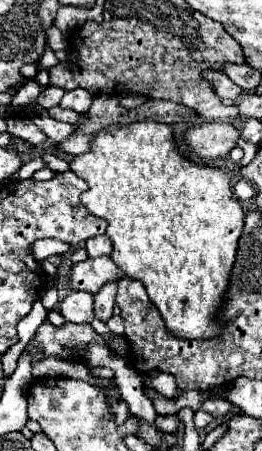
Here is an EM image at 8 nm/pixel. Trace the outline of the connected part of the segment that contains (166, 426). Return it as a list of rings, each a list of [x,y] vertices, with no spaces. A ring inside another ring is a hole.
[[[164,415],[164,417],[156,417],[156,421],[154,421],[154,425],[156,425],[156,429],[160,431],[160,433],[176,433],[178,431],[178,427],[180,427],[180,419],[178,419],[177,415]]]

